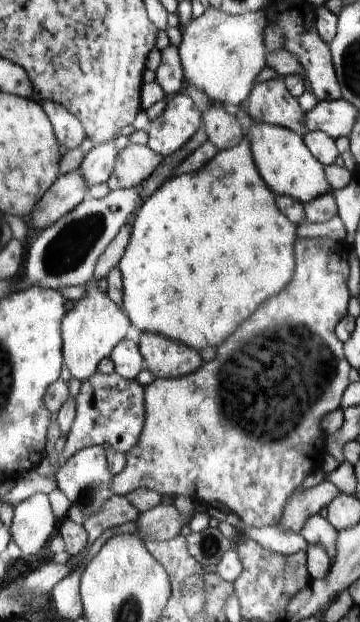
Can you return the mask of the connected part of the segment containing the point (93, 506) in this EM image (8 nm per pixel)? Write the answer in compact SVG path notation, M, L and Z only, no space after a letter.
M103 445L86 447L72 455L63 465L56 466L54 470L57 487L87 518L100 512L103 504L114 495L111 489L113 474L107 463L106 449Z

